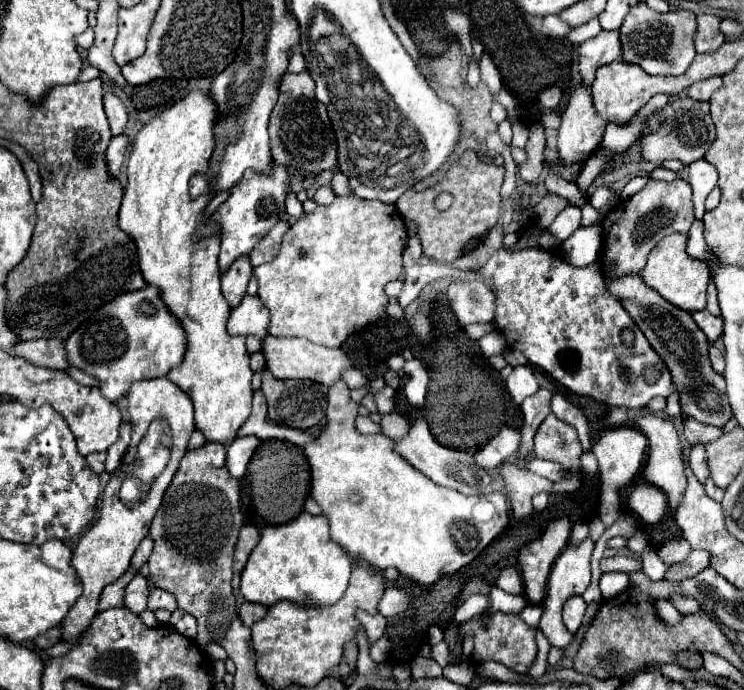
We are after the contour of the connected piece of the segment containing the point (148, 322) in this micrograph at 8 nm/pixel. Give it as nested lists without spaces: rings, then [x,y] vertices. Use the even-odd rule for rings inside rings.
[[[146,285],[144,289],[118,295],[102,305],[90,323],[80,325],[66,339],[68,359],[74,367],[100,379],[100,391],[106,399],[116,403],[124,397],[134,381],[168,375],[186,351],[186,335],[170,311],[162,303],[158,289]]]

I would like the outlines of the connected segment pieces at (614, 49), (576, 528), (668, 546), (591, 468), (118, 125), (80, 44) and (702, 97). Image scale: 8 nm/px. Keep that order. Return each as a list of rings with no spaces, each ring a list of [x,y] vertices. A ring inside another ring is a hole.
[[[600,31],[596,37],[580,45],[580,75],[586,87],[592,87],[594,67],[600,67],[606,61],[614,61],[622,55],[620,31]]]
[[[577,522],[572,526],[570,543],[578,545],[589,536],[589,527],[587,523]]]
[[[670,539],[670,541],[666,541],[656,553],[662,557],[662,561],[666,563],[666,565],[672,565],[672,563],[678,563],[678,561],[684,561],[688,555],[690,555],[690,551],[692,551],[692,547],[690,547],[690,543],[686,541],[686,539]]]
[[[584,449],[582,453],[582,469],[588,473],[588,475],[594,475],[598,471],[598,463],[596,463],[596,457],[592,455],[590,449]]]
[[[106,93],[104,95],[104,109],[106,109],[108,121],[110,121],[112,135],[122,135],[126,121],[128,121],[128,113],[126,113],[124,103],[114,93]]]
[[[88,27],[84,33],[80,33],[76,39],[74,39],[74,43],[76,43],[76,49],[80,51],[80,53],[84,53],[90,45],[92,45],[92,39],[94,39],[94,31]]]
[[[710,77],[710,79],[702,79],[702,81],[696,81],[690,89],[688,89],[688,95],[692,99],[698,99],[698,101],[708,101],[712,97],[712,93],[722,85],[722,77]]]

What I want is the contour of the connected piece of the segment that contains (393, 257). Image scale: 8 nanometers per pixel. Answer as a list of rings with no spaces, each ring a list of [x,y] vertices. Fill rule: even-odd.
[[[336,197],[332,205],[318,205],[312,213],[302,215],[284,235],[282,247],[280,247],[280,255],[272,261],[272,263],[264,263],[260,267],[254,269],[254,277],[258,279],[258,297],[262,299],[262,303],[268,307],[270,311],[270,325],[268,325],[268,333],[270,335],[278,335],[278,337],[304,337],[312,343],[324,345],[324,347],[338,347],[342,341],[346,341],[348,335],[352,335],[354,331],[360,331],[362,327],[374,323],[376,319],[380,319],[382,315],[386,315],[386,293],[384,293],[384,285],[388,281],[396,281],[402,275],[402,251],[406,245],[408,233],[406,233],[406,225],[402,215],[396,211],[394,205],[382,203],[382,201],[362,201],[356,197]]]

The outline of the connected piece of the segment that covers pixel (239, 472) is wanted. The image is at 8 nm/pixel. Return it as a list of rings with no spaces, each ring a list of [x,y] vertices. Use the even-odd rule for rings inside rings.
[[[238,437],[228,445],[226,467],[232,477],[236,477],[236,479],[244,477],[248,461],[252,459],[258,445],[260,445],[260,441],[256,437]]]

